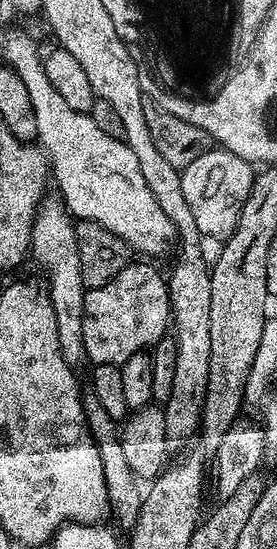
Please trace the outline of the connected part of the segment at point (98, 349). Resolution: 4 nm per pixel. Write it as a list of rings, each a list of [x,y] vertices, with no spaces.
[[[131,261],[129,266],[116,272],[108,284],[104,284],[95,290],[86,291],[84,300],[84,348],[86,358],[94,366],[100,364],[112,364],[121,367],[132,356],[143,353],[147,348],[152,348],[161,338],[167,337],[172,326],[172,311],[170,309],[170,288],[164,274],[161,274],[154,266],[146,262]]]

